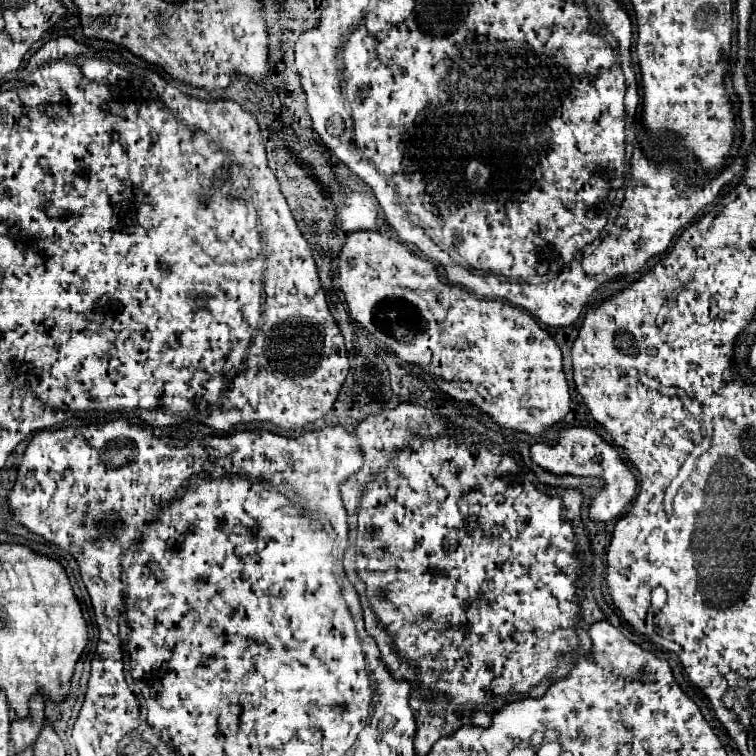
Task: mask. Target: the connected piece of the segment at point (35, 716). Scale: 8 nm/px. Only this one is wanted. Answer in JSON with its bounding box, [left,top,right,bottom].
[11,698,45,752]

